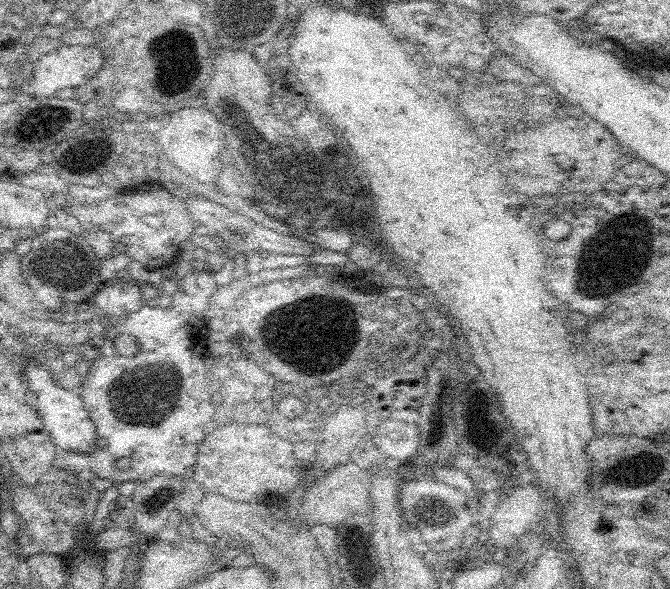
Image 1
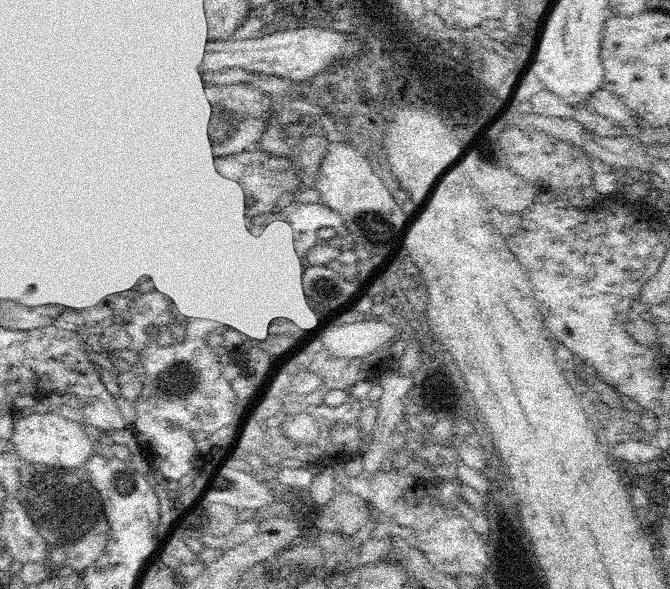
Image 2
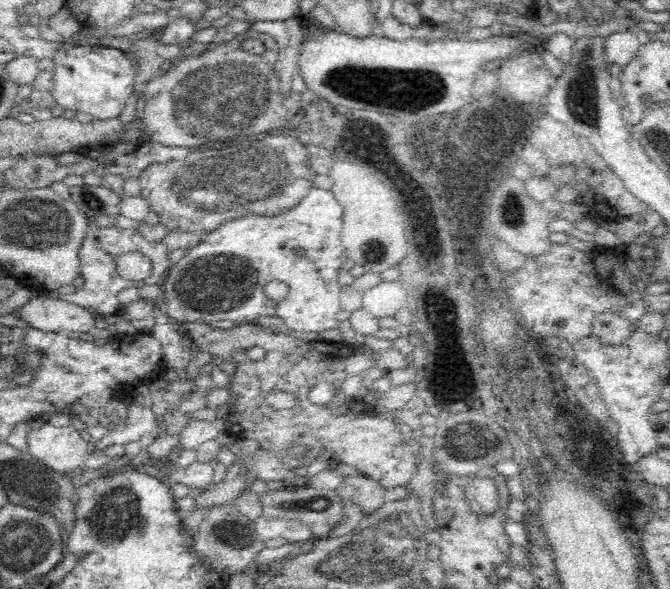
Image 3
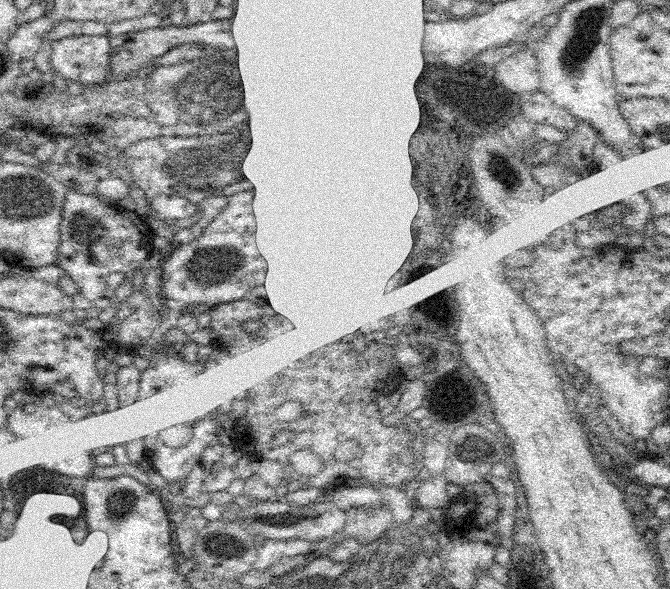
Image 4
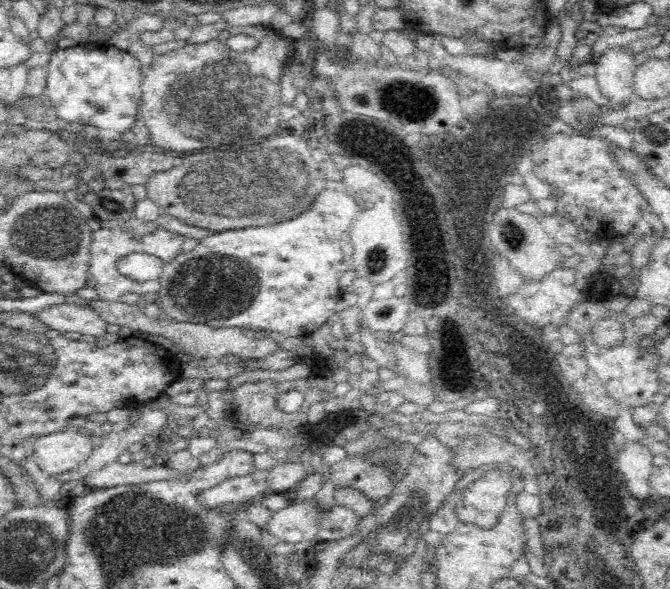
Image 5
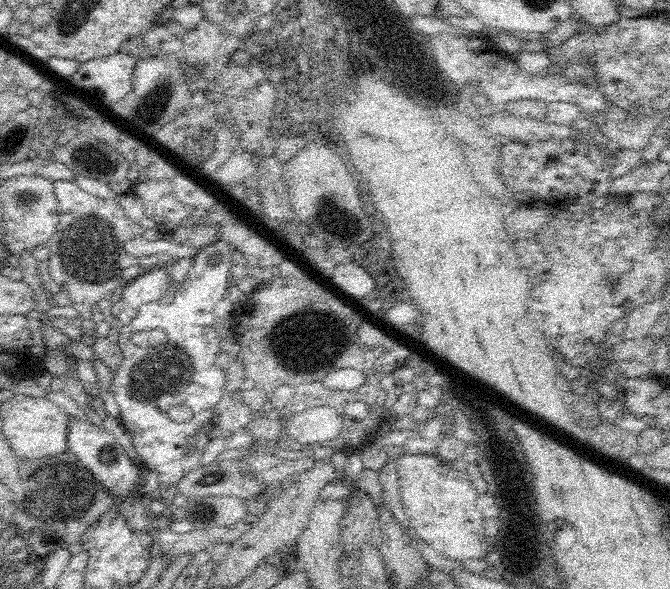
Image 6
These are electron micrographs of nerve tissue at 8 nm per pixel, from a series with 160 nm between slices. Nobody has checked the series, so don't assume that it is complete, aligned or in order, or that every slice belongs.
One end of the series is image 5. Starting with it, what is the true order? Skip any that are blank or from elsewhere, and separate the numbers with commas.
5, 3, 4, 2, 6, 1

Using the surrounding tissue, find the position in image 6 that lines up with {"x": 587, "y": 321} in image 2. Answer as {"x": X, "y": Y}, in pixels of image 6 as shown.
{"x": 583, "y": 344}

